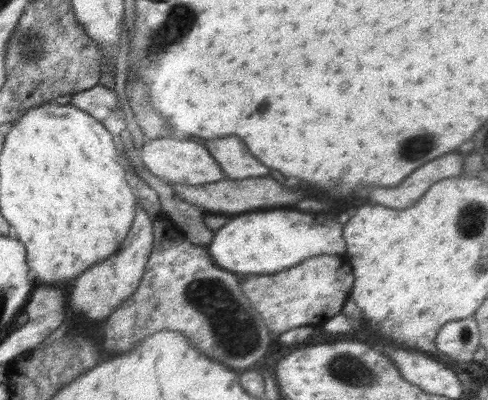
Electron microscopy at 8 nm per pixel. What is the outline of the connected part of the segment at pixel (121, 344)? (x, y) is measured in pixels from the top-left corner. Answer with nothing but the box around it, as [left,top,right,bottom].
[104,214,275,371]

